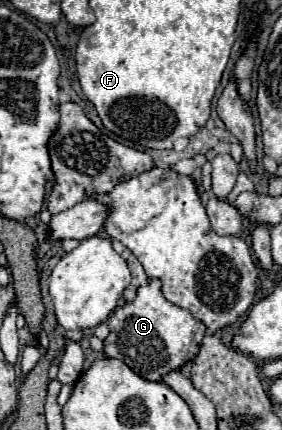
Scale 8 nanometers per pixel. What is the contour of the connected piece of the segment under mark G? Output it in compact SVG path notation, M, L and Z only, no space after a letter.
M150 280L148 286L138 288L138 296L130 304L116 308L106 324L110 328L110 334L104 340L104 354L108 358L122 360L124 364L128 364L128 368L132 372L136 372L144 380L152 380L152 382L162 382L164 374L168 374L172 370L180 370L186 362L193 361L198 355L204 332L206 332L206 326L200 320L196 320L190 310L184 310L184 308L168 302L162 296L162 282L158 282L158 280Z

